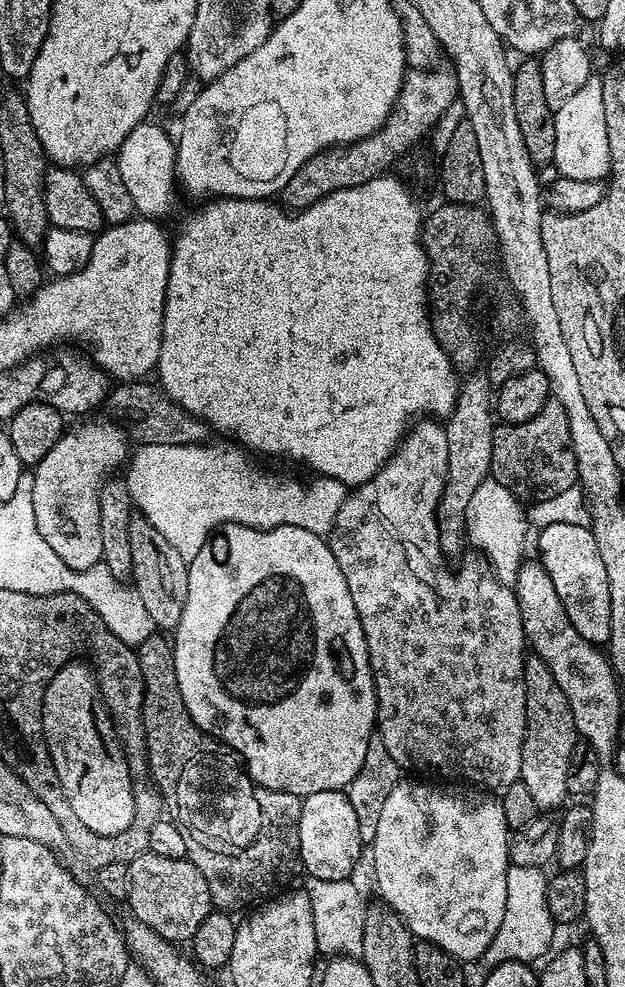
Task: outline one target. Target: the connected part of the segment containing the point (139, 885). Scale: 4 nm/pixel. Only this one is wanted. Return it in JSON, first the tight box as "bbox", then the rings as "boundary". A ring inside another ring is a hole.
{"bbox":[126,851,214,942],"boundary":[[[146,851],[127,865],[129,890],[126,907],[132,911],[131,915],[148,926],[150,930],[154,930],[164,940],[171,942],[191,941],[192,936],[198,934],[198,926],[202,926],[202,918],[206,918],[206,914],[210,914],[214,910],[210,898],[210,886],[206,886],[206,878],[202,874],[202,870],[198,870],[196,860],[192,858],[182,860],[161,858],[159,854]]]}

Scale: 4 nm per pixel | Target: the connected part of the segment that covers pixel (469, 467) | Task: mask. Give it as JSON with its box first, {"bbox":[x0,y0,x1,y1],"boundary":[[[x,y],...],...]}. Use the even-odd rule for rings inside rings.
{"bbox":[436,372,496,564],"boundary":[[[474,372],[471,373],[469,376],[471,376],[468,380],[467,378],[461,383],[460,390],[459,390],[459,396],[455,400],[455,408],[452,411],[451,415],[449,415],[446,418],[445,421],[445,432],[447,434],[447,482],[444,486],[443,490],[443,496],[440,500],[437,501],[436,505],[436,525],[438,526],[439,530],[439,548],[443,552],[444,559],[448,561],[450,564],[456,564],[459,563],[465,556],[468,548],[468,539],[467,539],[467,530],[466,530],[466,512],[468,508],[468,504],[474,495],[474,491],[480,484],[482,484],[483,480],[488,478],[491,475],[491,468],[492,468],[492,460],[493,460],[493,430],[496,425],[496,418],[494,415],[494,392],[492,389],[492,385],[490,384],[488,380],[487,373],[480,372]]]}

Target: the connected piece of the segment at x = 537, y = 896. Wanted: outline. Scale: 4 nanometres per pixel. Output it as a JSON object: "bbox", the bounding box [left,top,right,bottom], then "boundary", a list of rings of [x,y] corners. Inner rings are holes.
{"bbox":[482,867,558,965],"boundary":[[[509,867],[506,874],[506,914],[502,918],[502,926],[498,926],[498,934],[494,934],[490,946],[484,951],[482,960],[485,965],[501,964],[507,960],[527,964],[540,959],[543,961],[549,955],[548,947],[556,936],[558,925],[550,914],[550,906],[546,906],[547,889],[548,876],[541,869]]]}

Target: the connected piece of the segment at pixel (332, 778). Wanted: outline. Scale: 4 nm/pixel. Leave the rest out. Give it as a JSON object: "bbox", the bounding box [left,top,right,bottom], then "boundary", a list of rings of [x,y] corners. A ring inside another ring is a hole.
{"bbox":[174,524,377,798],"boundary":[[[221,524],[215,532],[209,536],[208,541],[198,550],[193,560],[188,561],[188,597],[186,598],[186,610],[182,610],[182,618],[174,630],[174,670],[178,670],[178,690],[182,690],[182,702],[186,702],[186,710],[190,718],[209,736],[219,743],[228,745],[237,753],[248,773],[257,784],[270,790],[278,790],[286,794],[294,794],[301,798],[310,794],[318,794],[318,790],[334,790],[339,792],[347,789],[351,780],[356,777],[358,770],[362,770],[362,761],[366,759],[366,746],[370,746],[370,738],[377,731],[376,727],[376,687],[370,670],[370,658],[366,638],[362,634],[362,622],[358,618],[358,610],[354,610],[354,598],[350,598],[350,586],[346,586],[346,577],[338,567],[338,558],[334,558],[332,547],[327,539],[318,534],[310,534],[310,530],[302,530],[298,526],[278,526],[277,528],[251,528],[241,524]]]}

